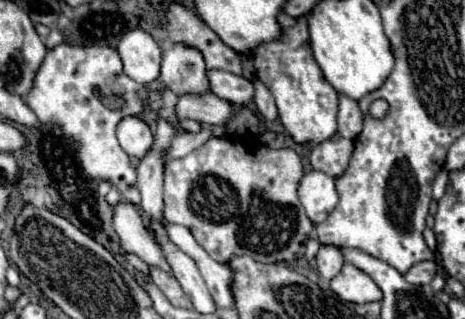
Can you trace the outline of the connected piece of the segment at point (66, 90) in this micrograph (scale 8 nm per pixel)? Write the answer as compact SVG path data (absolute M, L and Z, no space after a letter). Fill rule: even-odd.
M61 43L45 55L39 71L35 73L33 87L25 95L25 103L35 111L39 121L47 125L61 125L67 135L81 143L79 161L87 175L97 181L111 181L121 191L125 201L139 205L141 197L137 189L137 169L131 165L129 155L119 147L115 127L127 115L141 115L145 101L137 95L139 89L159 89L159 85L159 81L153 81L151 85L139 85L125 77L121 71L121 59L111 47L75 47ZM111 95L123 99L119 109L105 107L103 99Z

